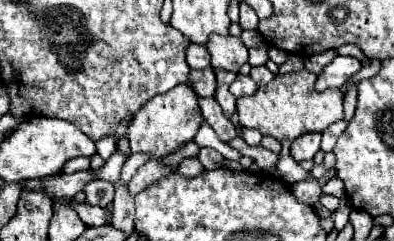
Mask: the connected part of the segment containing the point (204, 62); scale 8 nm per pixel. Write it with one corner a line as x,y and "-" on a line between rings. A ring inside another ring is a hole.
189,44
187,48
187,64
193,70
201,70
209,66
209,52
205,52
203,44

